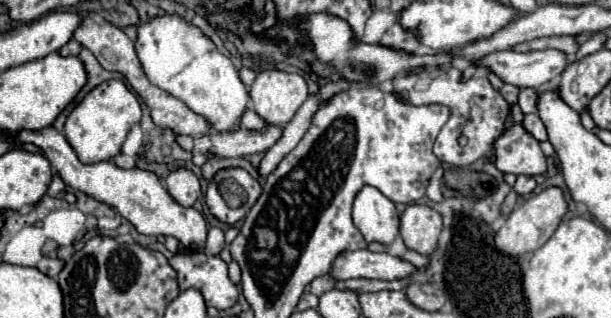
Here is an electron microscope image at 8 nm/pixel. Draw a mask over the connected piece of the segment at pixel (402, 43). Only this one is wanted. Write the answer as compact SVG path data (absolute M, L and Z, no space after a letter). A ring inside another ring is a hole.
M394 23L394 25L384 33L384 37L382 37L380 43L382 43L382 45L390 45L390 47L394 47L394 49L412 51L412 53L418 53L418 55L428 53L428 49L426 49L424 45L420 45L418 37L416 37L412 31L404 29L400 23Z

